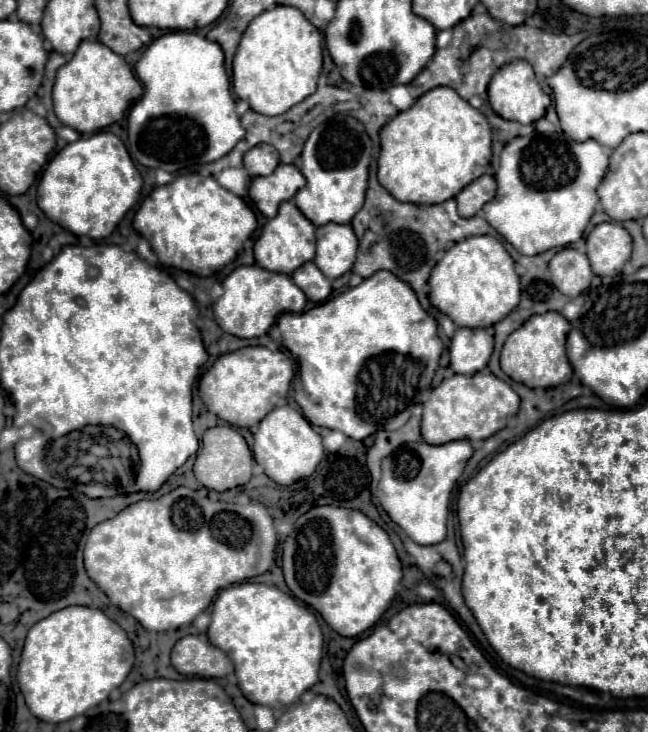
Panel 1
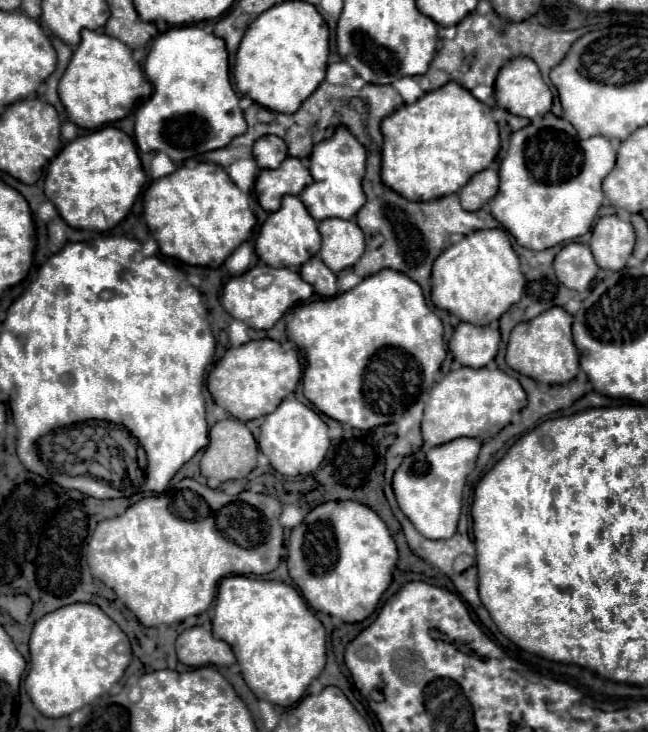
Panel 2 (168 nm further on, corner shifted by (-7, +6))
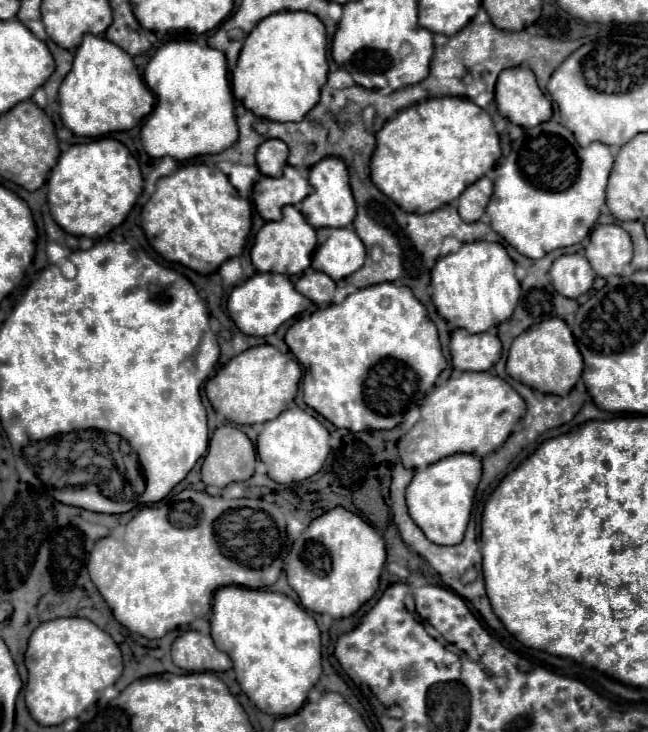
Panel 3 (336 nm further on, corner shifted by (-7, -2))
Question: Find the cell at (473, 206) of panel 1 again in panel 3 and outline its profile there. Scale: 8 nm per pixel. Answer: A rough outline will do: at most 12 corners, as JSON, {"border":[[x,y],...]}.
{"border":[[483,176],[459,198],[463,222],[477,222],[493,194],[493,182]]}

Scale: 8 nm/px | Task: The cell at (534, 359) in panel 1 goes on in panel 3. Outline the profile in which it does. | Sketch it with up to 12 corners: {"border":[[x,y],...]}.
{"border":[[561,318],[519,334],[507,374],[567,396],[581,354]]}

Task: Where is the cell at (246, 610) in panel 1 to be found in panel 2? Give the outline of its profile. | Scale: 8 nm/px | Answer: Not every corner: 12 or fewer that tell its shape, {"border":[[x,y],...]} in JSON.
{"border":[[227,576],[213,636],[251,692],[295,706],[325,628],[283,582]]}

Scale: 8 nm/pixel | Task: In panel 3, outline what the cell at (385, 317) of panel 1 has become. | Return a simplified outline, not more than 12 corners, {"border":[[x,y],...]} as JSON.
{"border":[[411,288],[295,320],[307,406],[389,430],[447,366]]}

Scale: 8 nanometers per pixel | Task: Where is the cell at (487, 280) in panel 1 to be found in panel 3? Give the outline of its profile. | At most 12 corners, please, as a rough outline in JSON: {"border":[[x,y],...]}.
{"border":[[469,242],[431,270],[433,304],[487,332],[519,302],[515,262]]}

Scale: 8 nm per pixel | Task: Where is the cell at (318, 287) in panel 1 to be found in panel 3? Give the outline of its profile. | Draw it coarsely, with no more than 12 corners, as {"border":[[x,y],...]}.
{"border":[[313,268],[295,284],[317,306],[333,302],[335,282]]}

